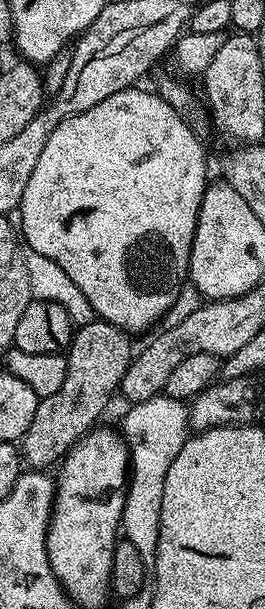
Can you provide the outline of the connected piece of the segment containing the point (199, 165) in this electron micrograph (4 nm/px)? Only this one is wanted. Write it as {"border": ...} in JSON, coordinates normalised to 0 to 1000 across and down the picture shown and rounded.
{"border":[[[502,143],[445,149],[445,156],[415,156],[415,163],[385,163],[370,176],[340,176],[340,182],[309,182],[275,192],[249,192],[219,202],[219,209],[174,228],[174,241],[158,241],[158,255],[143,255],[143,274],[128,274],[128,287],[113,287],[113,300],[98,300],[98,314],[75,328],[68,376],[83,384],[94,404],[143,419],[174,419],[174,425],[204,425],[249,452],[294,470],[294,478],[340,491],[340,504],[355,504],[366,522],[430,530],[487,548],[517,550],[558,540],[664,493],[679,488],[679,473],[713,460],[717,412],[732,399],[732,379],[747,366],[747,346],[762,333],[770,309],[785,305],[785,258],[770,253],[770,238],[751,232],[743,213],[642,169],[604,158],[600,151],[555,153],[532,143]]]}

